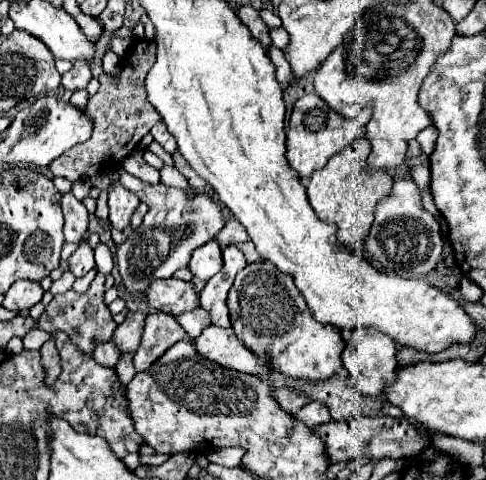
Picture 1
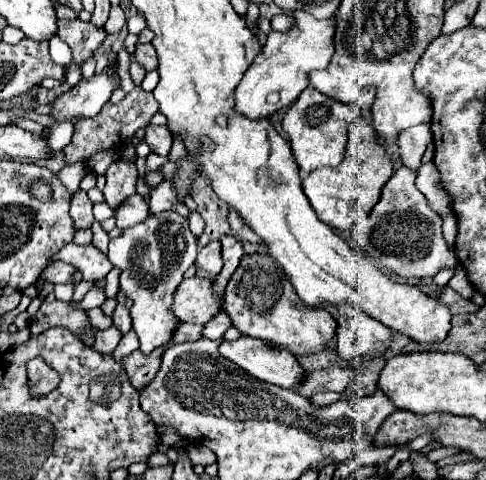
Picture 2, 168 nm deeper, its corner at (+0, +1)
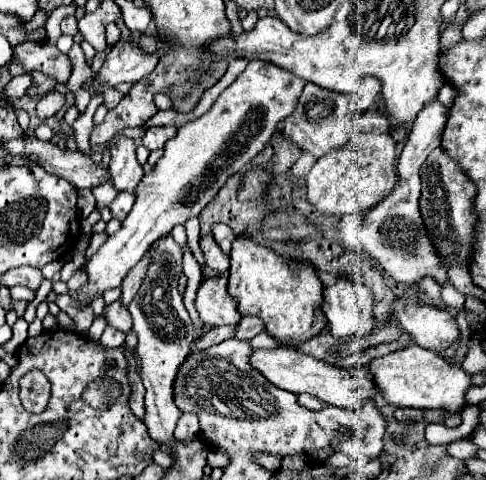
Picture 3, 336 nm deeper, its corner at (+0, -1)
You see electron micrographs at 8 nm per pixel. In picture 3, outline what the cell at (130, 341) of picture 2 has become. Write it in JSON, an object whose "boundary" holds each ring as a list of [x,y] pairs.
{"boundary":[[[114,300],[114,302],[106,304],[106,308],[104,308],[104,318],[106,318],[108,326],[112,326],[112,328],[116,328],[116,330],[124,330],[124,332],[130,332],[130,330],[132,330],[130,312],[122,306],[120,300]]]}

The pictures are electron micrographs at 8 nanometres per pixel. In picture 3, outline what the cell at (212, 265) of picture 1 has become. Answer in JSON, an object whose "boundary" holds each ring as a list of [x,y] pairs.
{"boundary":[[[200,236],[200,248],[202,248],[208,268],[212,268],[218,274],[222,274],[230,268],[230,258],[222,252],[222,248],[216,244],[216,240],[212,236]]]}

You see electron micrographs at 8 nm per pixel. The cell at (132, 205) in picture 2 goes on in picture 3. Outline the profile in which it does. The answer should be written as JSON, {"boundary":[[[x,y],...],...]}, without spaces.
{"boundary":[[[120,192],[116,196],[116,200],[108,206],[110,212],[112,212],[112,216],[118,218],[118,220],[124,220],[128,216],[130,208],[132,208],[132,200],[134,200],[134,194],[132,192]]]}

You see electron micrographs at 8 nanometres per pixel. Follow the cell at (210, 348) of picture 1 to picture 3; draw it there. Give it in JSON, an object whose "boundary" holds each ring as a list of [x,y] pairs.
{"boundary":[[[282,346],[276,350],[254,350],[254,354],[250,356],[250,362],[274,386],[280,386],[282,390],[288,390],[292,394],[308,392],[308,394],[320,398],[328,406],[358,412],[360,408],[364,408],[364,404],[368,400],[374,400],[378,394],[378,388],[376,388],[374,378],[368,368],[338,368],[328,362],[306,356],[306,354],[298,352],[296,348]]]}

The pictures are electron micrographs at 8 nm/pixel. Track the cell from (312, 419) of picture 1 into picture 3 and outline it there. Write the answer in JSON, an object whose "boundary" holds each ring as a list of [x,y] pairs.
{"boundary":[[[298,394],[298,404],[304,406],[304,408],[308,408],[308,410],[314,410],[314,412],[318,412],[318,410],[324,408],[324,402],[322,400],[316,400],[310,394]]]}

